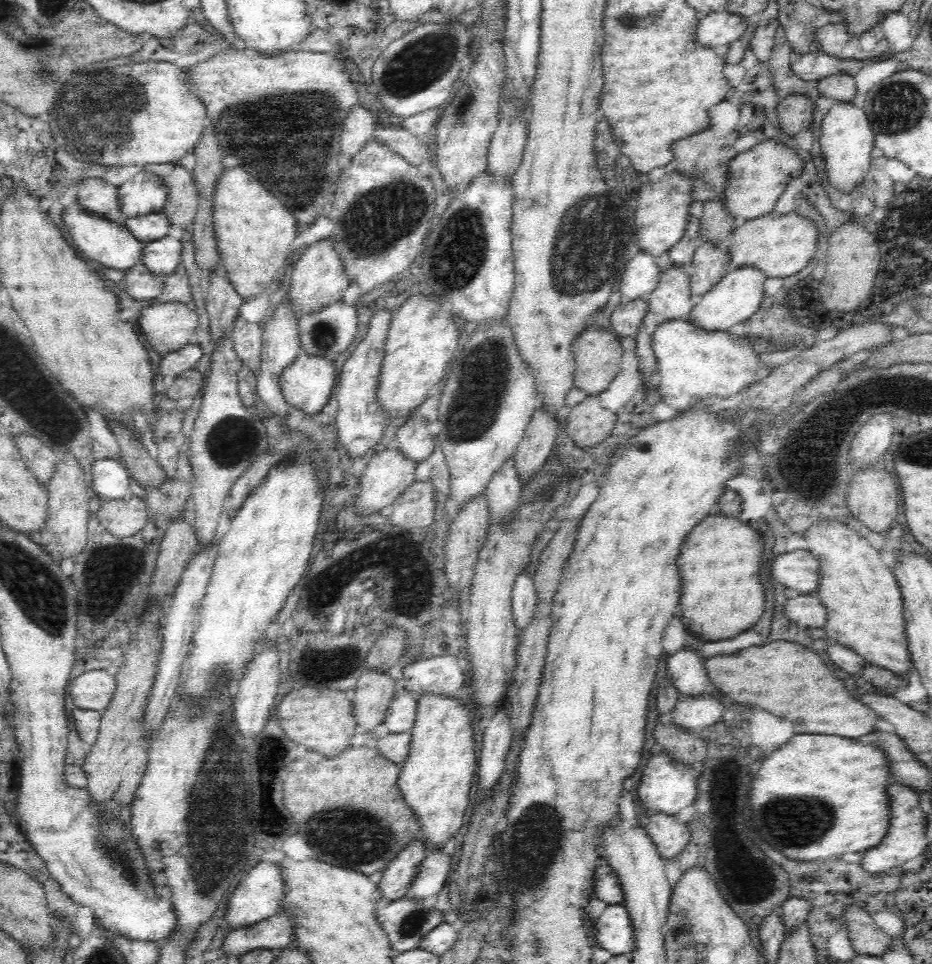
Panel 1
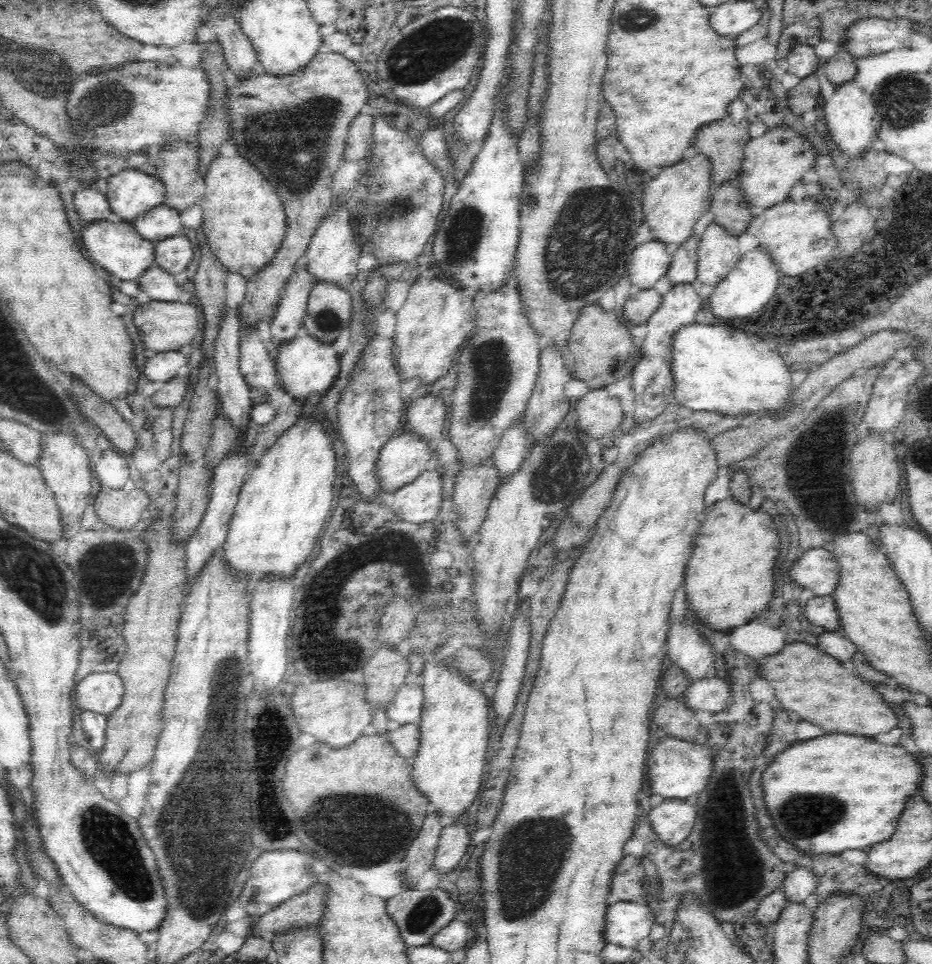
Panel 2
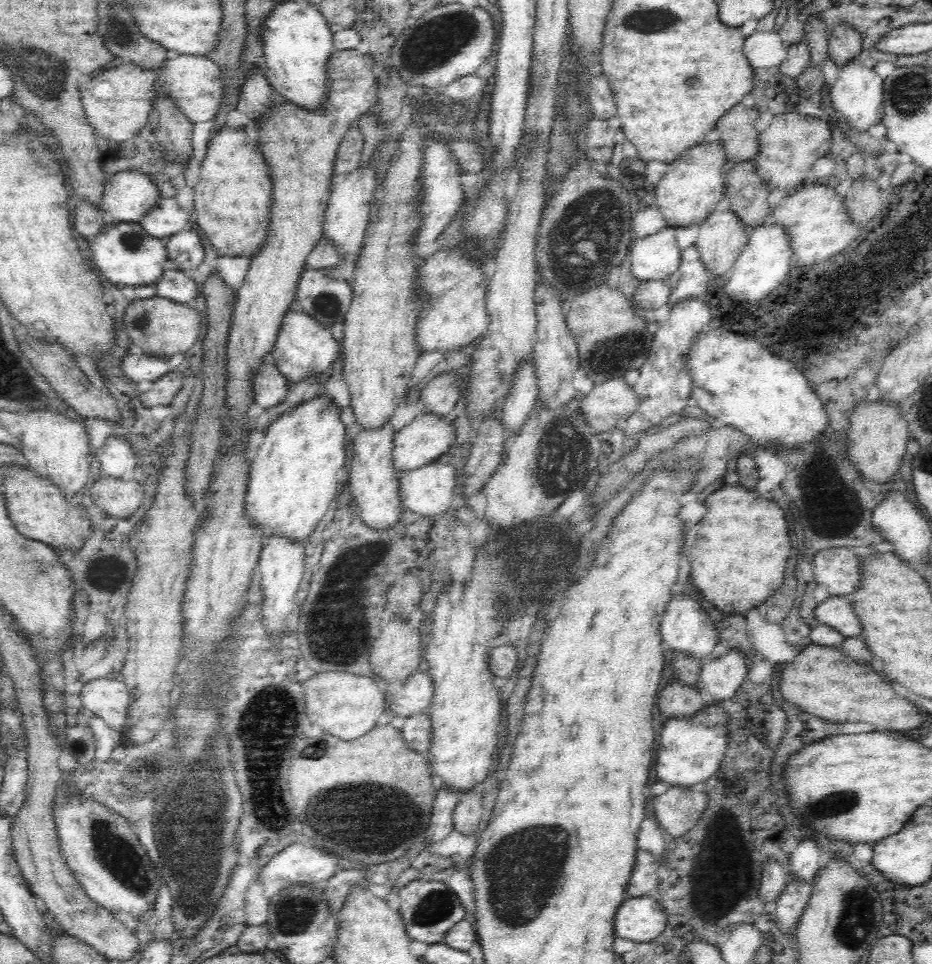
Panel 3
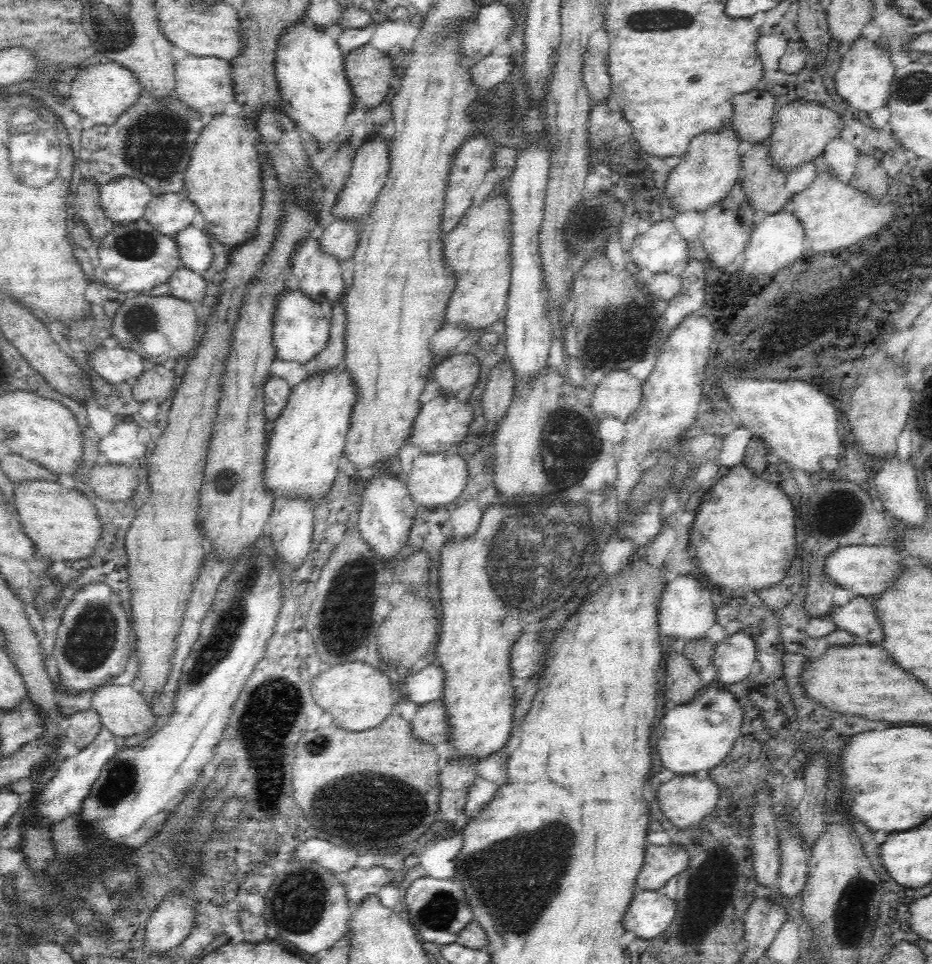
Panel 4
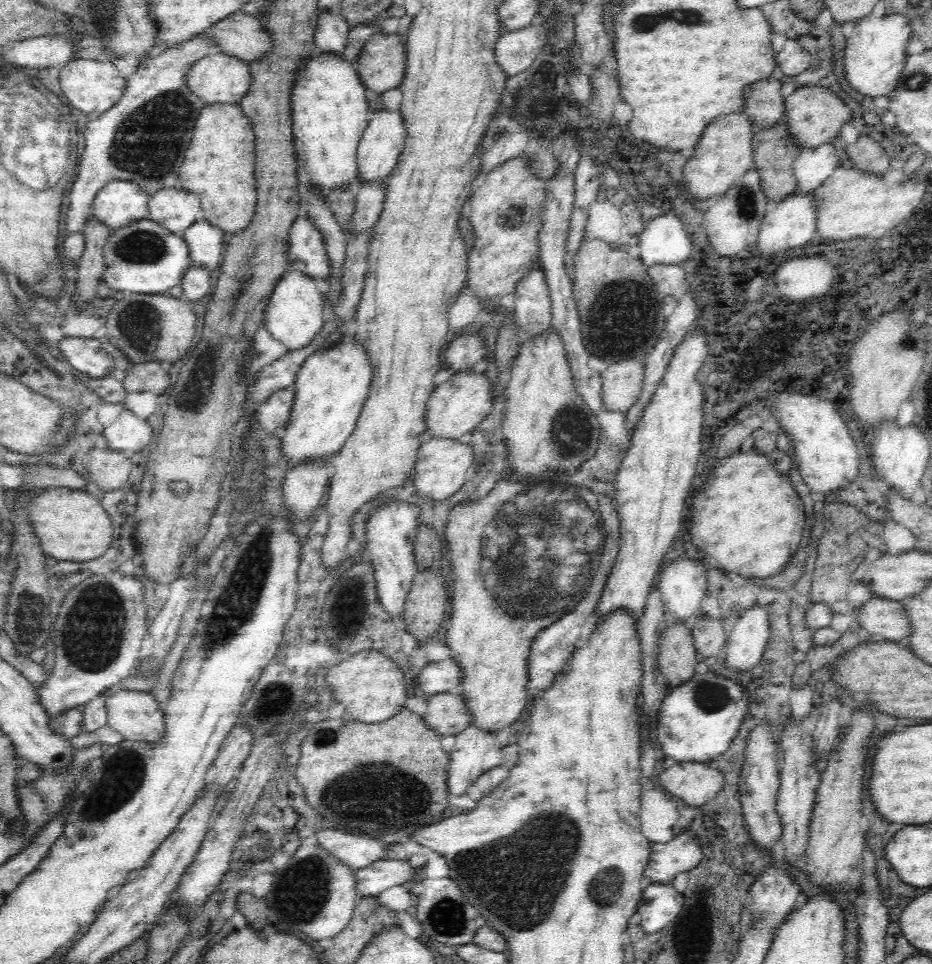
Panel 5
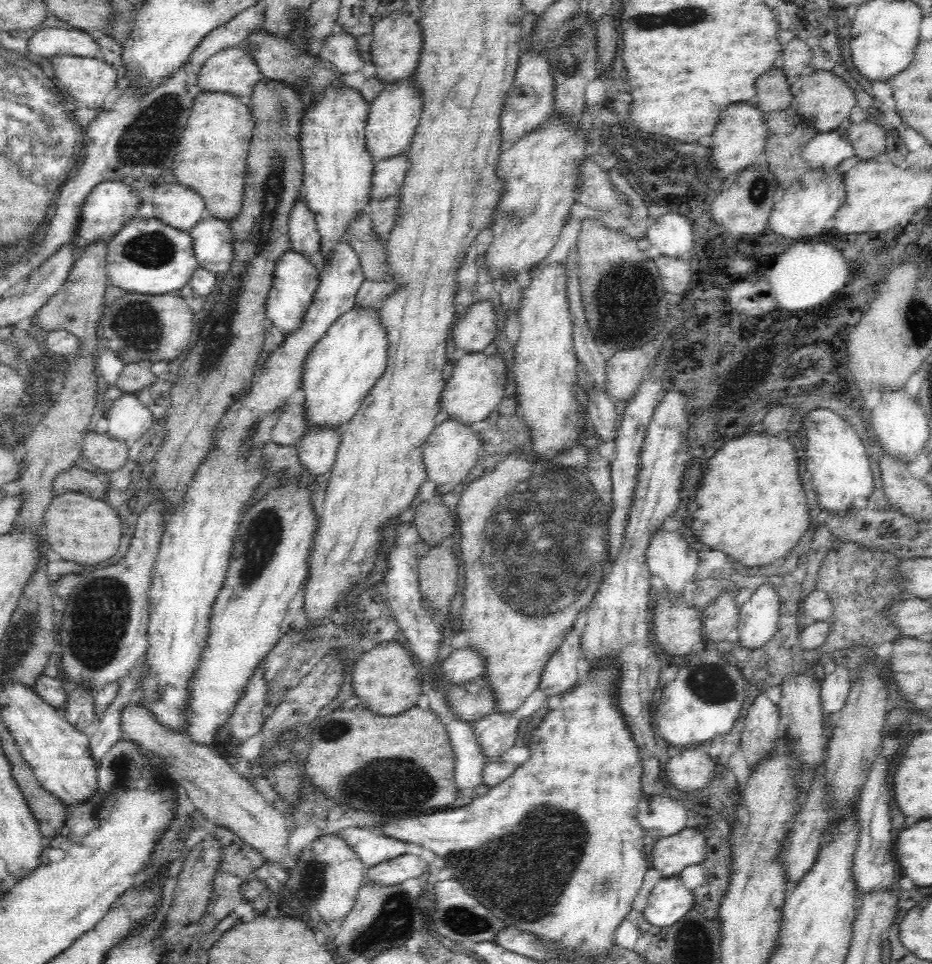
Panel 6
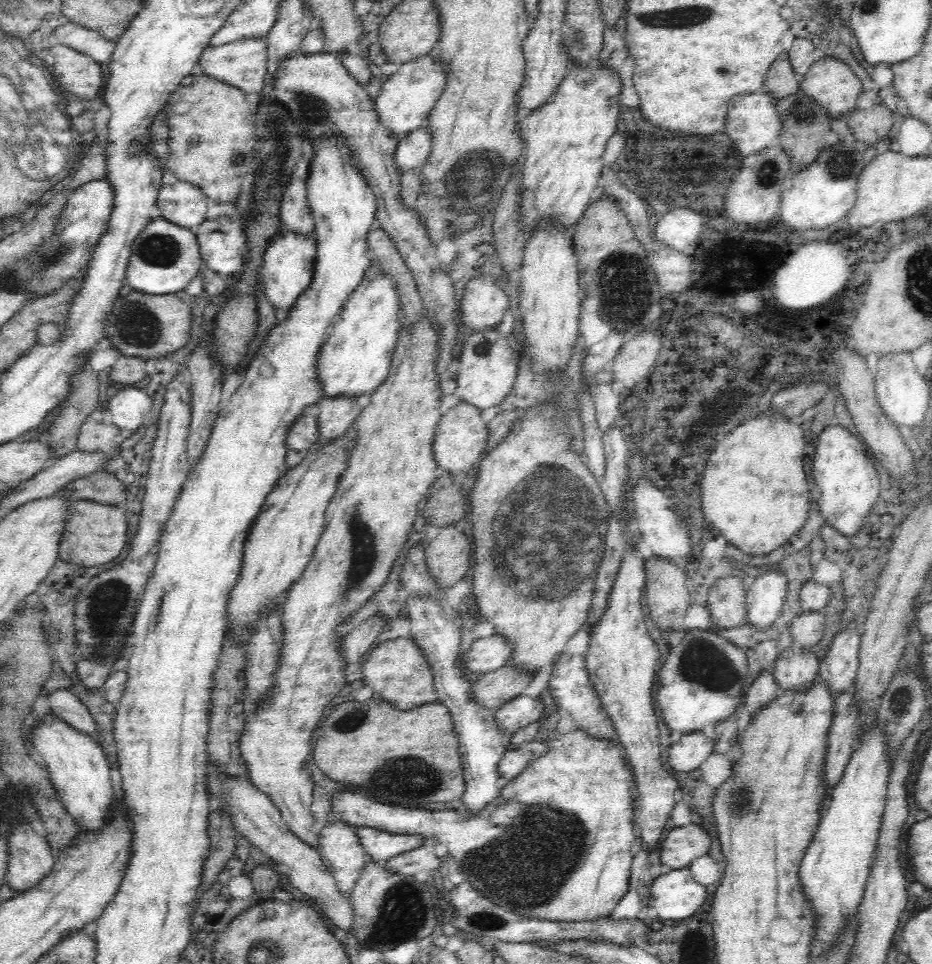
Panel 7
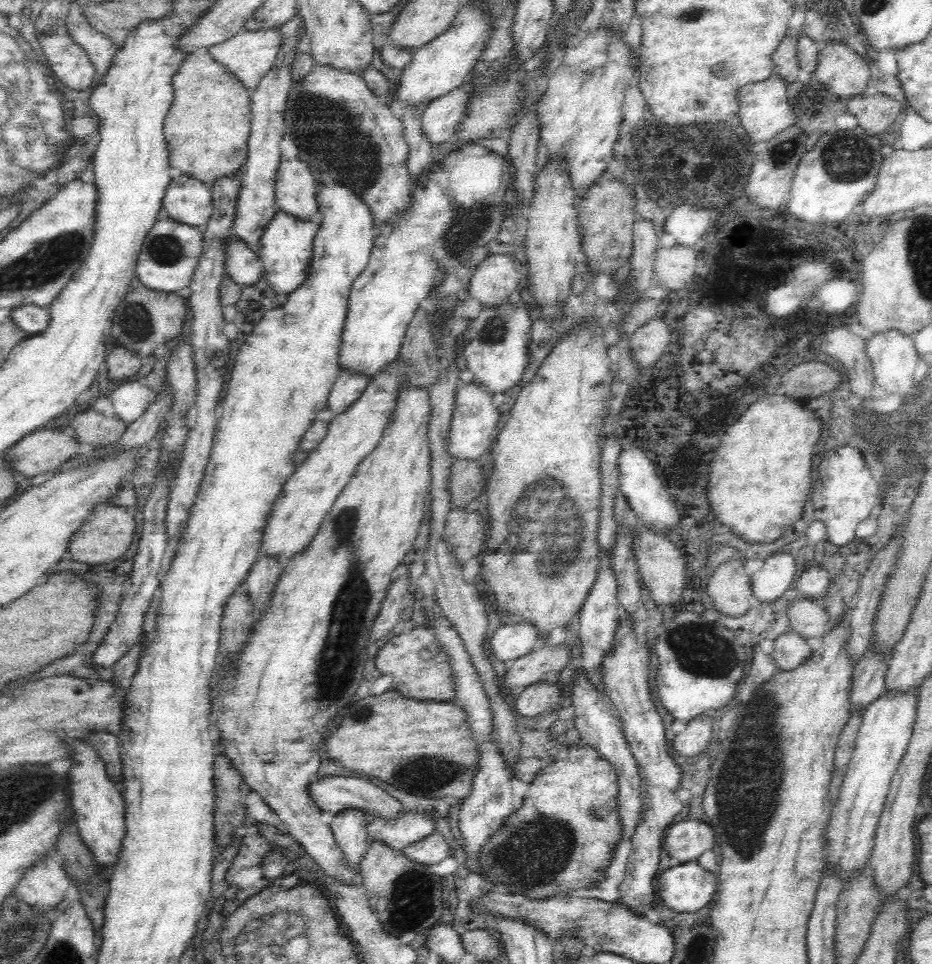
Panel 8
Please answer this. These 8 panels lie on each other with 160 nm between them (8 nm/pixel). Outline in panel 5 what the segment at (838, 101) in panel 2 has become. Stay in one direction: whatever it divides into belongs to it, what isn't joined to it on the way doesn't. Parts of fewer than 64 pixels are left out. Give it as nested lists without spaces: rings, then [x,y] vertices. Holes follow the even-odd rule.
[[[866,16],[858,22],[845,44],[844,75],[852,89],[868,98],[886,97],[896,88],[907,56],[904,55],[910,40],[909,21],[906,16]]]

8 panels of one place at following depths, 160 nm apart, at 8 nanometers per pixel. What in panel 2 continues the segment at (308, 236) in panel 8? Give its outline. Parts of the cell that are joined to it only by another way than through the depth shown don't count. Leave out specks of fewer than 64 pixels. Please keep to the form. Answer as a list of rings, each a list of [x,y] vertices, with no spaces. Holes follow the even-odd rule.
[[[302,330],[296,338],[279,348],[276,358],[276,375],[282,388],[296,402],[306,403],[311,397],[324,397],[339,374],[340,360],[331,344],[324,344]]]

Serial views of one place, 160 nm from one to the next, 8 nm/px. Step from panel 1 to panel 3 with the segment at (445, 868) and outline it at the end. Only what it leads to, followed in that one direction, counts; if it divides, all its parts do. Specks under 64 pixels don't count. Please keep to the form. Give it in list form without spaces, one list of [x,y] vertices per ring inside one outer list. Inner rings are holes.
[[[479,788],[470,789],[459,796],[452,810],[452,828],[463,836],[472,836],[482,814],[482,795]]]

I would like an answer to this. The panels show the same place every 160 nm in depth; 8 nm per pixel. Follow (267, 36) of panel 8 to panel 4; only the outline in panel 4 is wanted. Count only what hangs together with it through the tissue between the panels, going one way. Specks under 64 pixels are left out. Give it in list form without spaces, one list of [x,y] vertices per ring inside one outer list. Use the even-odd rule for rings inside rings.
[[[177,55],[175,61],[175,92],[181,103],[198,115],[216,116],[224,113],[224,106],[235,98],[232,67],[229,61],[214,57]]]

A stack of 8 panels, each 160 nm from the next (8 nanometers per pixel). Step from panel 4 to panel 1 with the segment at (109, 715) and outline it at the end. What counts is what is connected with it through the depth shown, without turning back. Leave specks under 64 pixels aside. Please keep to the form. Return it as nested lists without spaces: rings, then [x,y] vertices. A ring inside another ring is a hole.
[[[105,669],[88,670],[69,684],[68,696],[82,710],[100,711],[107,708],[116,688],[116,679]]]

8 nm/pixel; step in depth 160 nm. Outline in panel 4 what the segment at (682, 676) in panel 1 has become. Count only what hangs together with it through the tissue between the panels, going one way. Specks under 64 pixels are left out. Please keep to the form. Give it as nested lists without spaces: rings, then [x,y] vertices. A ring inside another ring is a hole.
[[[679,575],[669,582],[660,601],[658,620],[660,644],[663,644],[666,638],[682,640],[685,644],[693,640],[705,639],[706,632],[715,623],[715,608],[703,580]]]

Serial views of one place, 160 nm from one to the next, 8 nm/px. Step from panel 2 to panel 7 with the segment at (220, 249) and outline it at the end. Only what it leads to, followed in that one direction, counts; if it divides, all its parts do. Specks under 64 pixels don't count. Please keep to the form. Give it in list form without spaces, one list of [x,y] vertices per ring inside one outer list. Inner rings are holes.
[[[202,72],[196,73],[192,84],[180,85],[165,106],[172,150],[166,170],[176,174],[179,181],[198,186],[216,204],[235,204],[256,166],[253,105],[254,100],[240,89],[206,77]],[[173,104],[188,104],[188,111],[174,113]]]

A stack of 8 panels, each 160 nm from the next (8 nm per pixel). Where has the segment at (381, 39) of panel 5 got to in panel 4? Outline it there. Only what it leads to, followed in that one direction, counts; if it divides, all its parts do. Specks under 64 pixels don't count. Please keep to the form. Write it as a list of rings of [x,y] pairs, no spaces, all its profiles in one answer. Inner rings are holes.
[[[370,43],[355,48],[344,57],[346,81],[352,89],[352,108],[366,110],[380,106],[392,78],[392,61]]]

